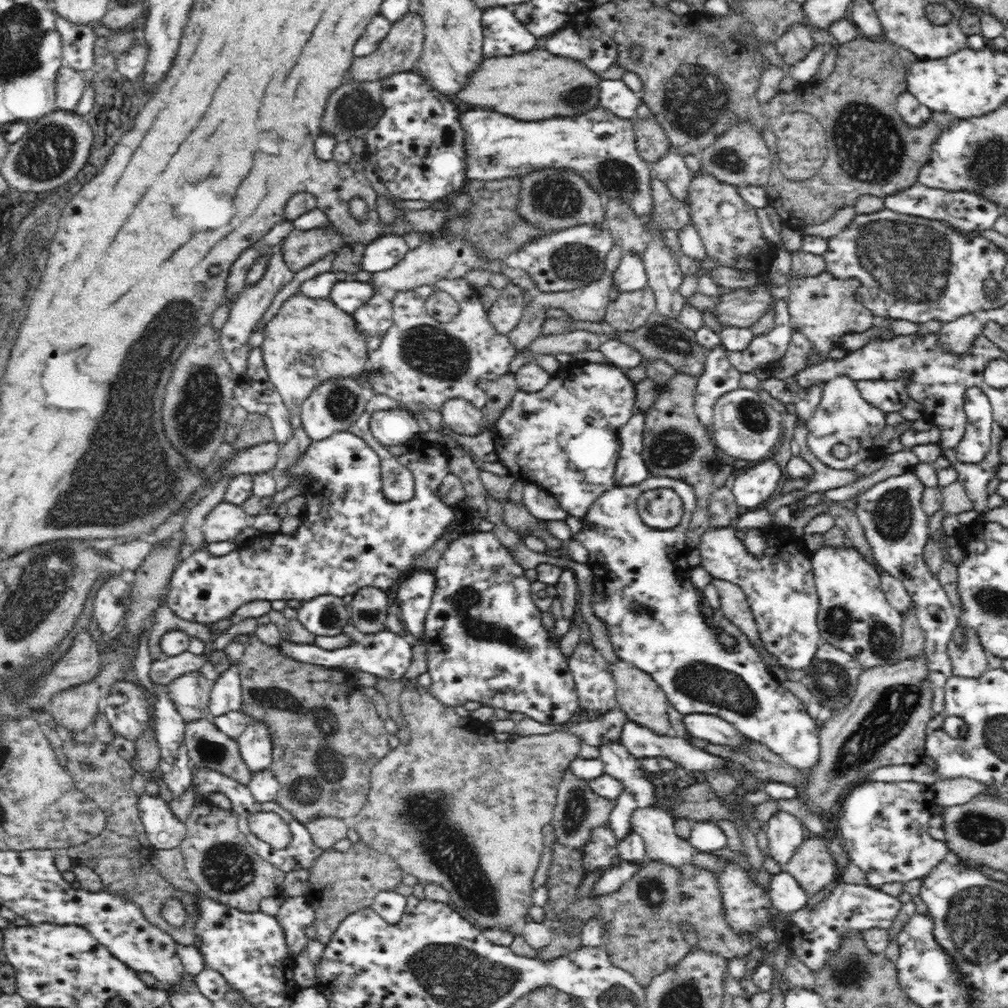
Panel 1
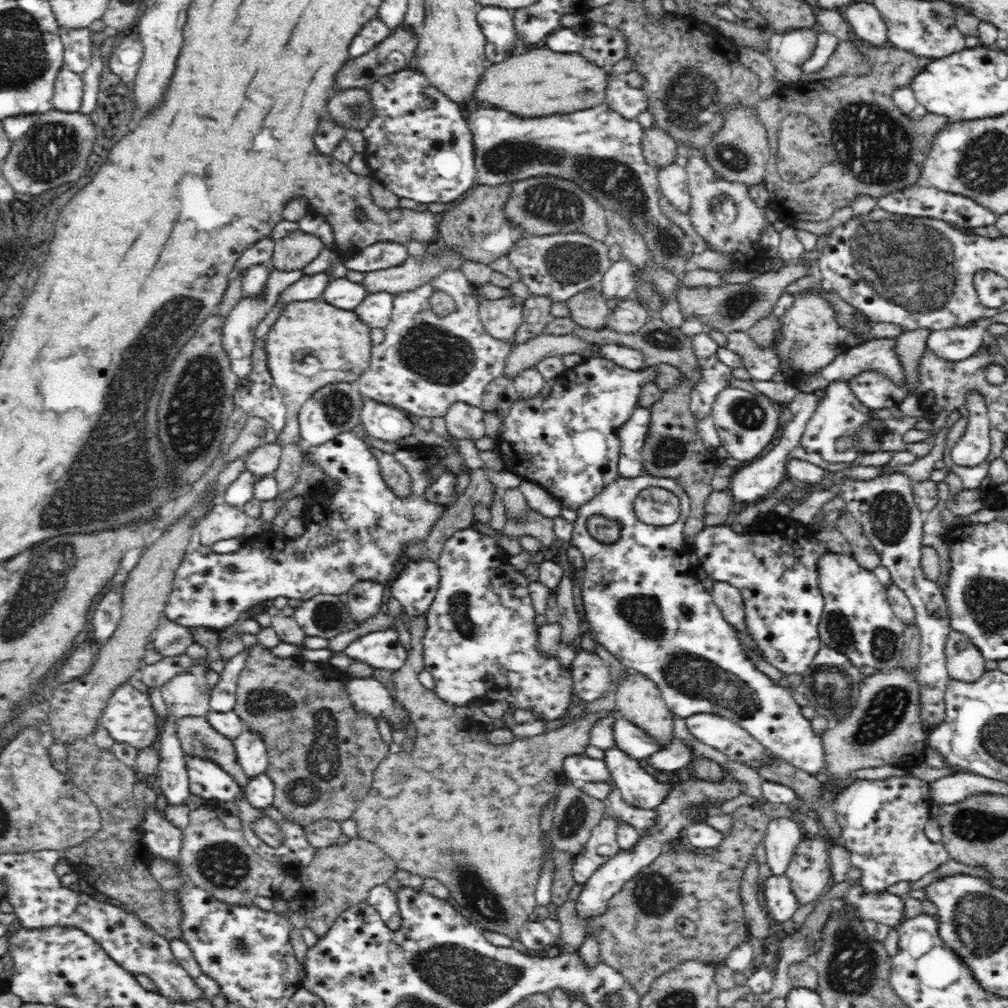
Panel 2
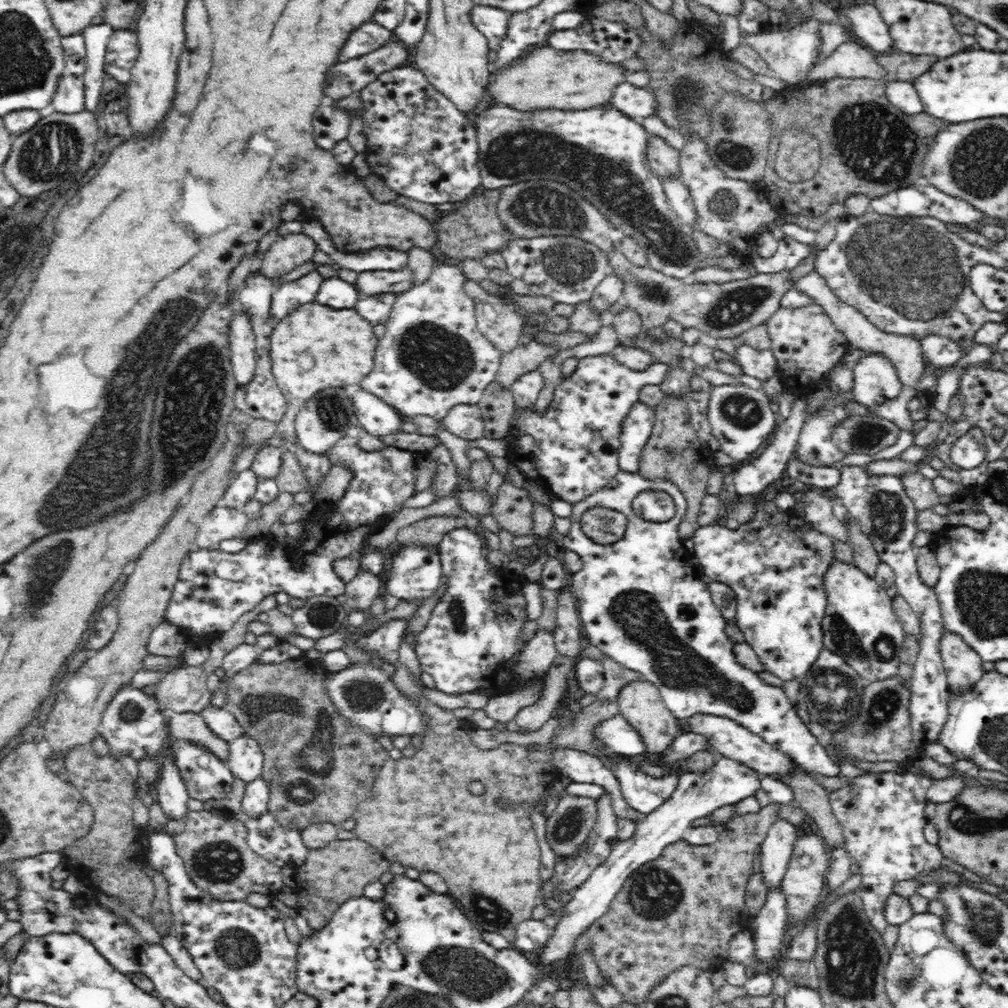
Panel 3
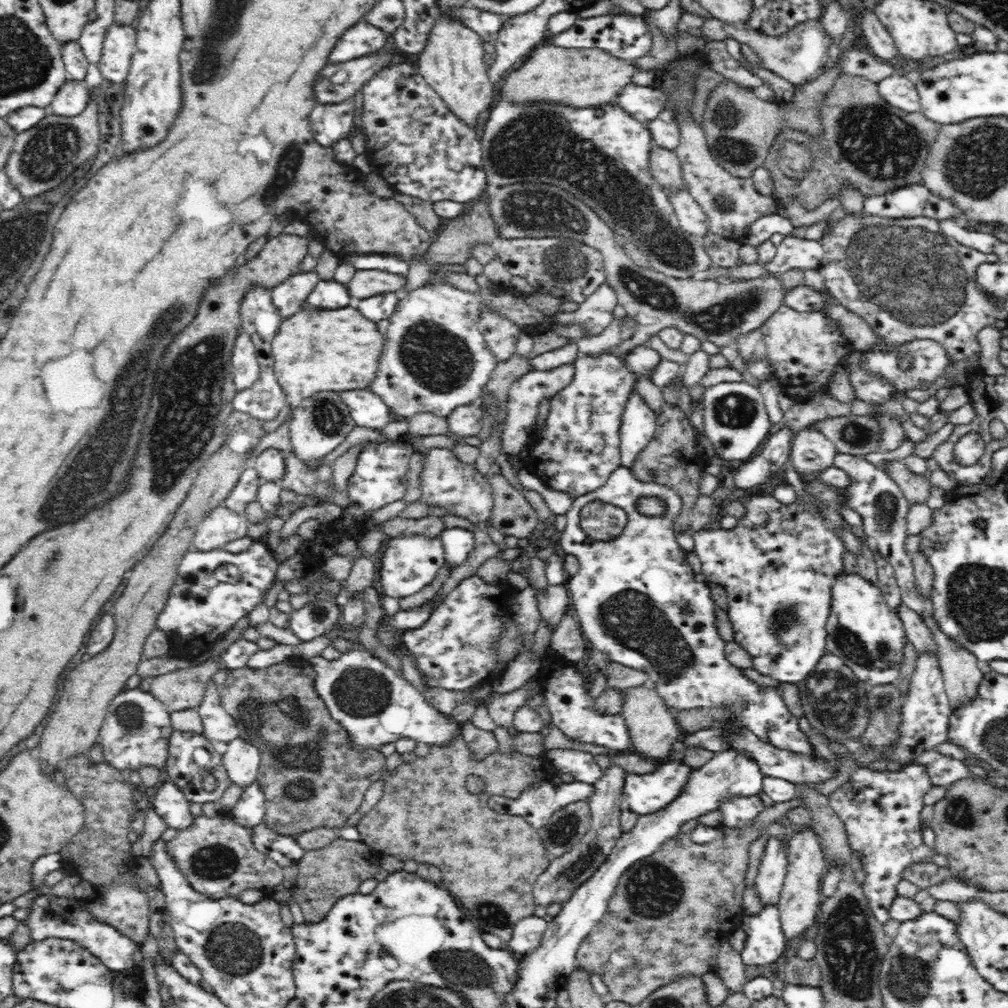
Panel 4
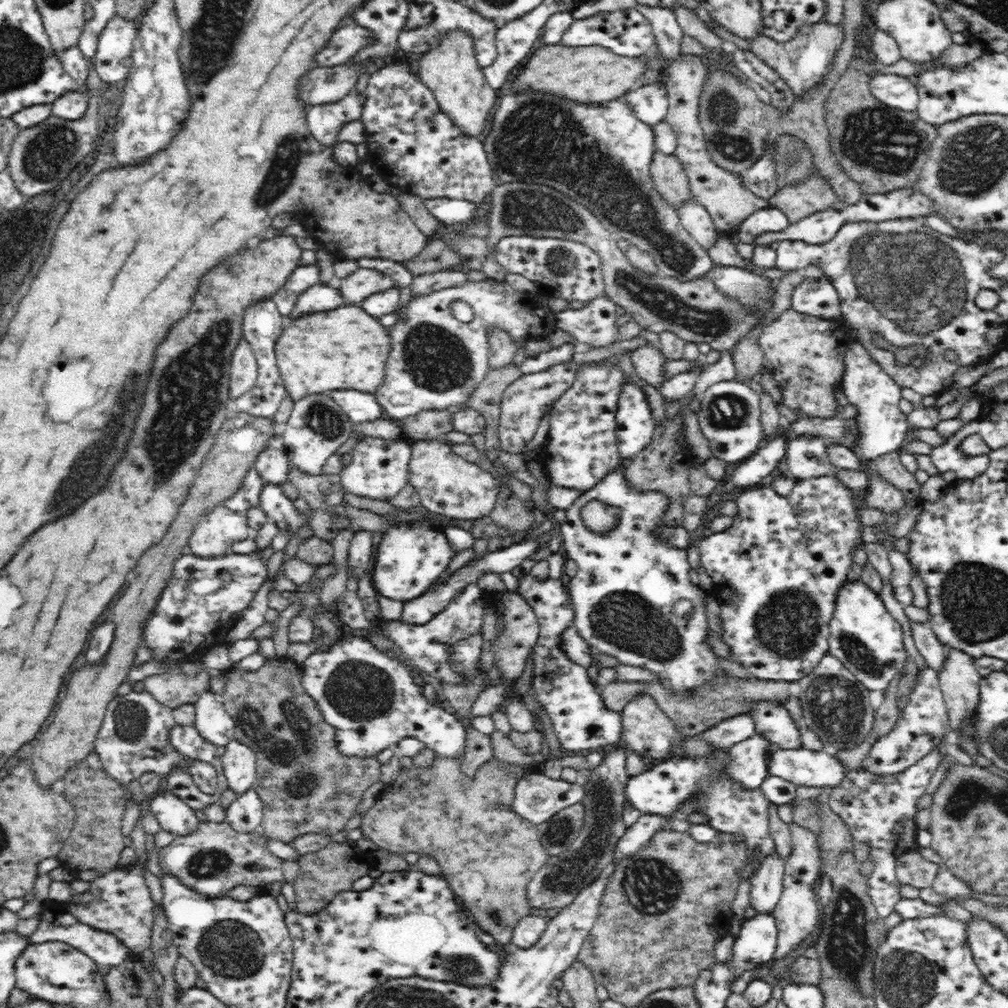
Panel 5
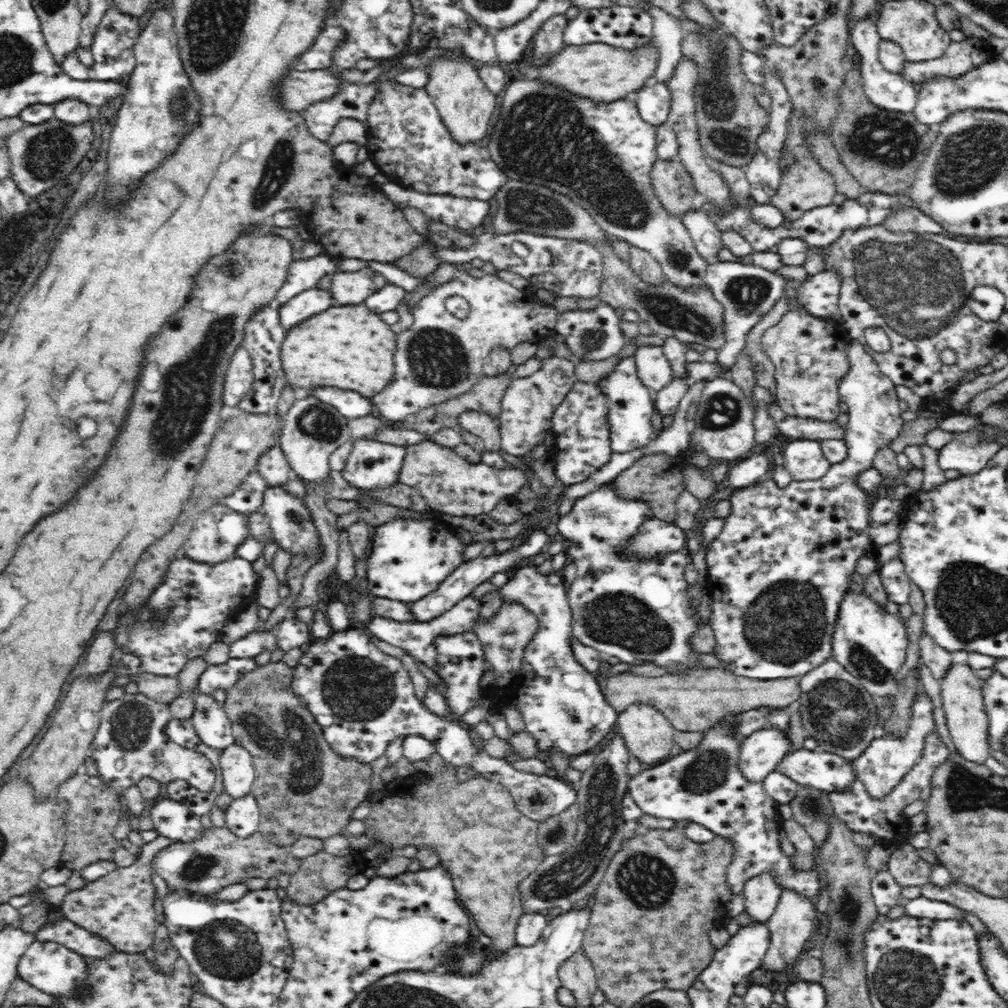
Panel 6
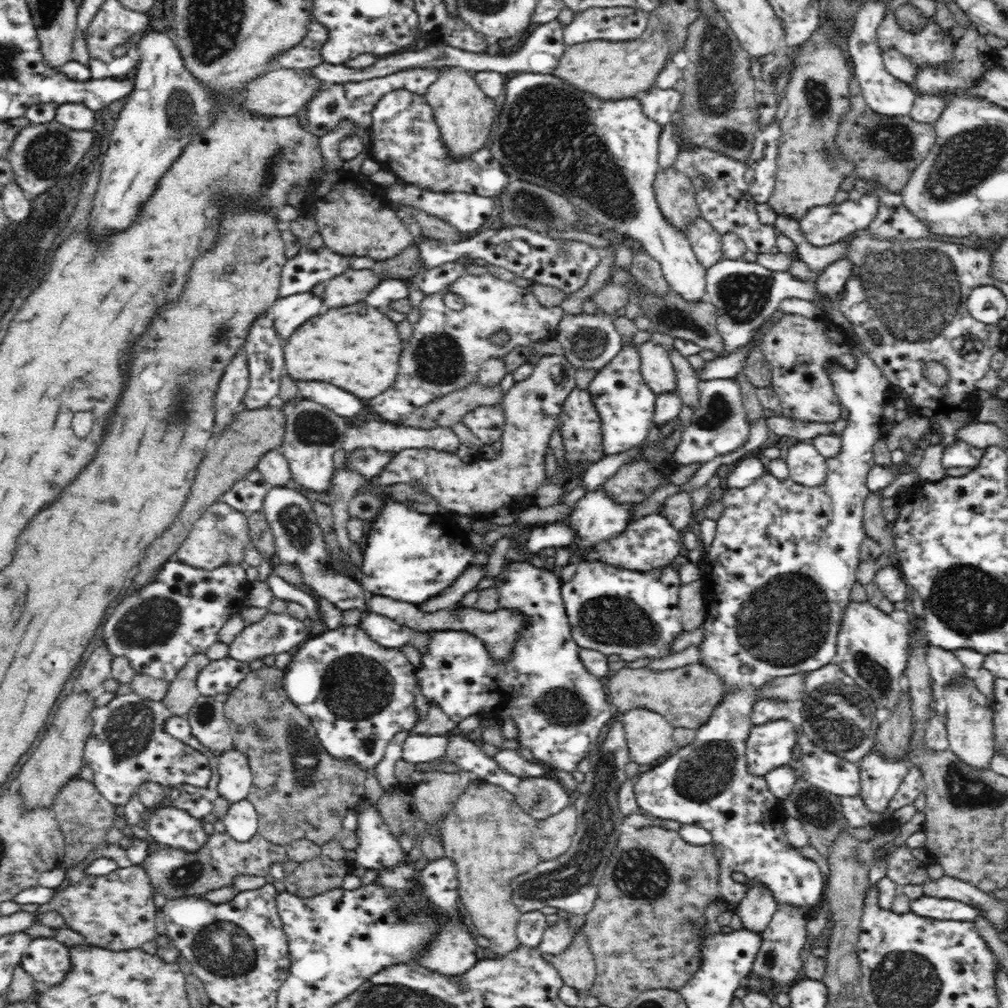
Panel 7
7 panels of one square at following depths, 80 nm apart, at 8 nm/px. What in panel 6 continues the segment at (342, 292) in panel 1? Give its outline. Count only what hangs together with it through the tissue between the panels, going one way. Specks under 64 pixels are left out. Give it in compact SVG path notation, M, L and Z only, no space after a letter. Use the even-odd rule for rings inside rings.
M314 287L293 296L285 304L276 306L276 311L278 311L280 325L284 327L285 332L288 332L298 322L302 322L310 316L316 316L332 307L335 307L335 300L330 291Z

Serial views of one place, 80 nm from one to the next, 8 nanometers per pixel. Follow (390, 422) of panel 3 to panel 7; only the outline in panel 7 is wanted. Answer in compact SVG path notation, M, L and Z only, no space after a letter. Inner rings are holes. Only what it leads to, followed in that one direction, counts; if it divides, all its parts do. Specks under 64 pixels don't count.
M294 380L302 398L322 404L332 412L348 419L358 416L367 409L366 401L352 396L350 392L342 392L340 388L328 382L316 380Z

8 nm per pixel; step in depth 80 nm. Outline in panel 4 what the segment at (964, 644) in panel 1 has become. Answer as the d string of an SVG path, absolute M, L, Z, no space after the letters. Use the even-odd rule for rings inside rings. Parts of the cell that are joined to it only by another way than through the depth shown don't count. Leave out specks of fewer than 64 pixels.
M919 612L916 613L918 613L920 619L925 623L925 626L933 633L934 643L938 645L937 654L939 657L939 667L942 671L942 680L944 681L944 690L946 690L946 694L948 695L951 710L954 712L964 703L968 703L972 698L976 697L977 688L983 679L983 674L978 669L978 659L975 654L972 654L972 651L964 649L964 647L960 646L955 640L952 640L949 636L945 636L942 631L940 631L940 627L932 615L922 616Z

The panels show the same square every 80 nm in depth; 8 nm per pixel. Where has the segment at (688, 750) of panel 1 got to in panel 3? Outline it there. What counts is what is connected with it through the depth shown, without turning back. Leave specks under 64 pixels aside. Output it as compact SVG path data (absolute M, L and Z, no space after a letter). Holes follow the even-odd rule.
M620 714L600 722L591 734L600 741L602 746L608 747L612 752L617 752L626 758L642 757L647 747L643 739L630 726L630 723Z

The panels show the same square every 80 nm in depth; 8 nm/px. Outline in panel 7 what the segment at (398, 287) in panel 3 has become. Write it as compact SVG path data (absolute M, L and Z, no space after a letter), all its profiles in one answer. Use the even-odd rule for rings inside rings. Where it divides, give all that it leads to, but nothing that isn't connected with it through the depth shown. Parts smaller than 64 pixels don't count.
M350 269L323 284L323 308L337 309L365 301L366 295L382 279L370 269Z

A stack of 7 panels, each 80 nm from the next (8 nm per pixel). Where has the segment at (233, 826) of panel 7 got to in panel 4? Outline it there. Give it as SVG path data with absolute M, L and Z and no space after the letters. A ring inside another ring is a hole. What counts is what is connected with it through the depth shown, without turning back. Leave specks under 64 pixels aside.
M252 783L250 786L244 787L238 802L227 811L232 813L236 825L242 825L249 829L264 822L267 800L258 783Z

